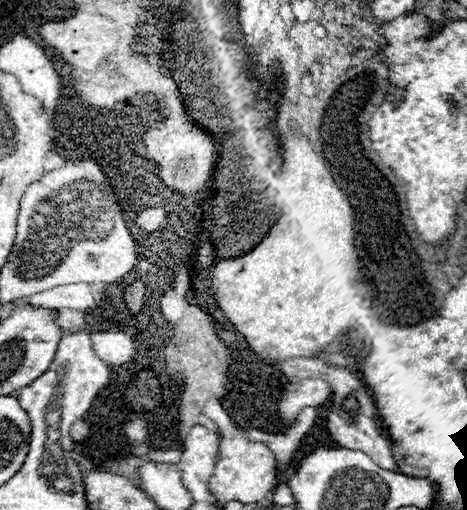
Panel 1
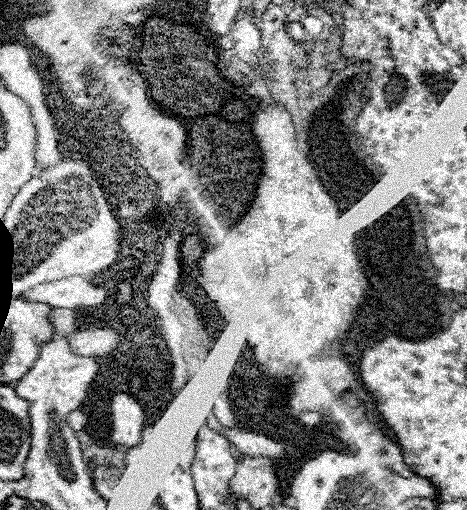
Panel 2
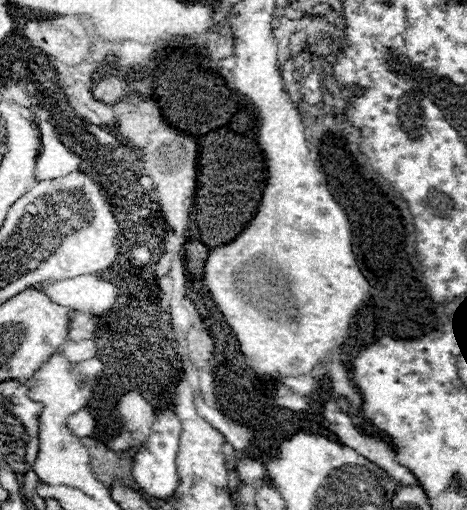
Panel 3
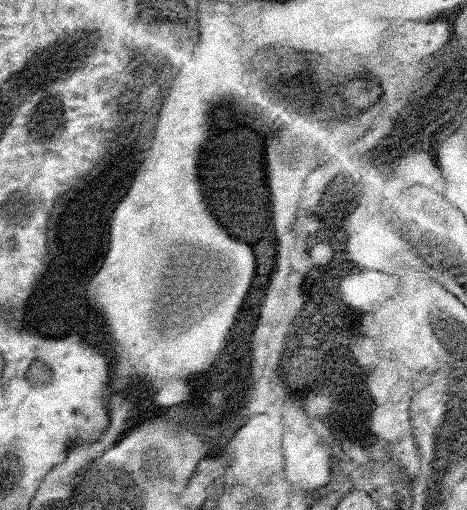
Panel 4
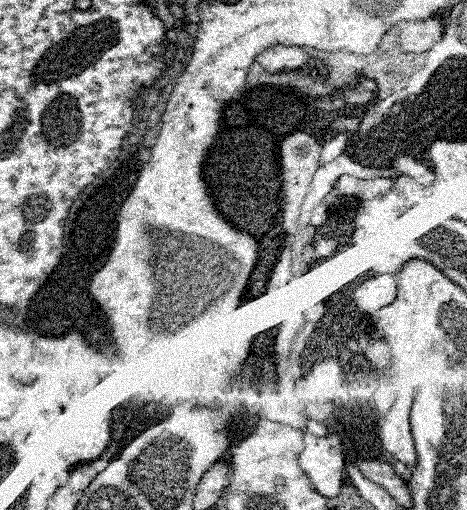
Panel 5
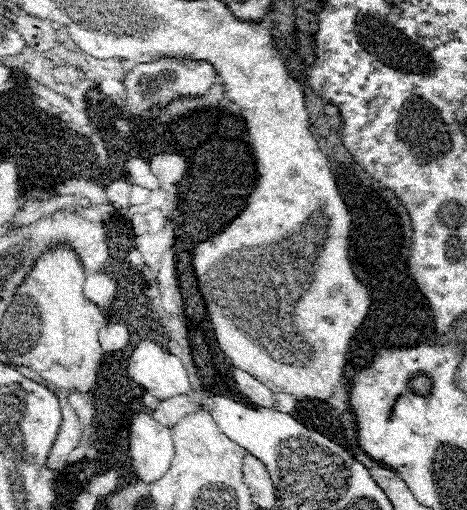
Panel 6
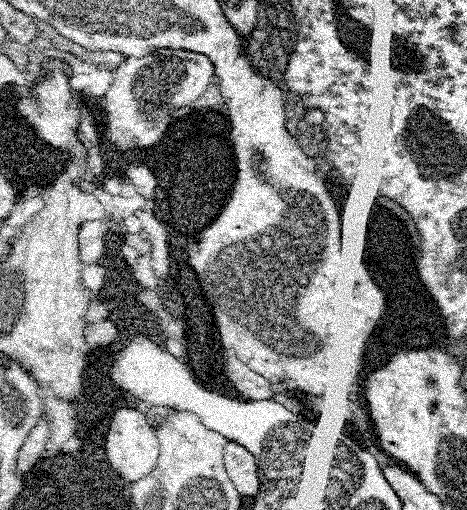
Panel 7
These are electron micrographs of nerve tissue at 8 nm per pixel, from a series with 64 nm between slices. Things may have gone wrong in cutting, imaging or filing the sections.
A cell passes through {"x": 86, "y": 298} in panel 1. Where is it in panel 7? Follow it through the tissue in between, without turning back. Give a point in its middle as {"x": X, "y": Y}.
{"x": 94, "y": 277}

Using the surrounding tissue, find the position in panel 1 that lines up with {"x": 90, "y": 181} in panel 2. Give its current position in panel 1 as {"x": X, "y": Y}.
{"x": 100, "y": 193}

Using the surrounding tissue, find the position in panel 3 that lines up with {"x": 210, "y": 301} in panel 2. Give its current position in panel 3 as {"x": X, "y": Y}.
{"x": 214, "y": 302}

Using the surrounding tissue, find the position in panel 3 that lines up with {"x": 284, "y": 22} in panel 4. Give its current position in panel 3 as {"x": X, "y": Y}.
{"x": 188, "y": 19}

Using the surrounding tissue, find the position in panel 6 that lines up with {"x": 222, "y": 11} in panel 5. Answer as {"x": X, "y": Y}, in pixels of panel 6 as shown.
{"x": 258, "y": 20}

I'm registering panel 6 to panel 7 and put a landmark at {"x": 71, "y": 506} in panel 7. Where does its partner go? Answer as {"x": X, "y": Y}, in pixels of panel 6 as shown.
{"x": 94, "y": 509}

